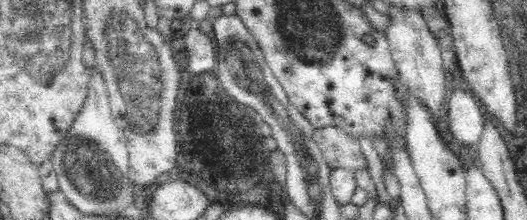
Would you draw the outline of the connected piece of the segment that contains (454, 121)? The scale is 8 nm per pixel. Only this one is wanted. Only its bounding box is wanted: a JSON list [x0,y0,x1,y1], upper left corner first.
[447,85,484,144]

